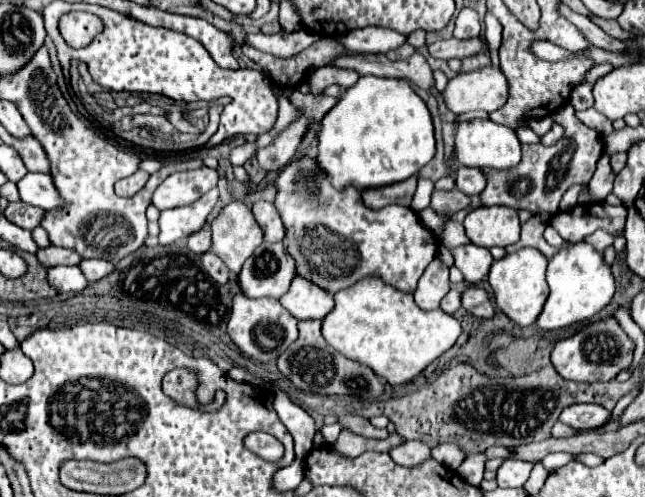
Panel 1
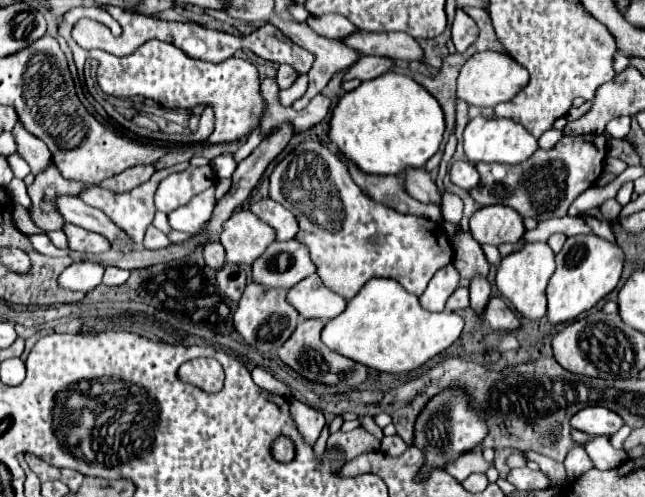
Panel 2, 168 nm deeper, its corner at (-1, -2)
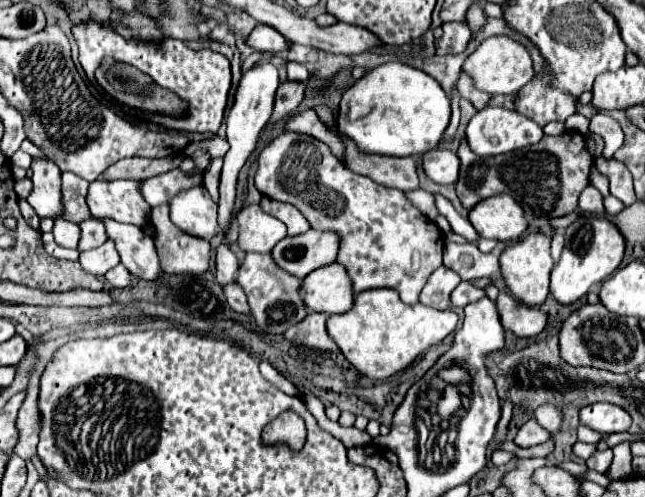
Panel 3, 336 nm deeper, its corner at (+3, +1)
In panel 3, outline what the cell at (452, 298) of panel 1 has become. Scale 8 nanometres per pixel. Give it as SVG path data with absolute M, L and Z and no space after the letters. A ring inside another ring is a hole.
M460 282L460 286L452 292L452 306L456 308L464 308L470 302L476 302L480 298L484 298L486 292L482 288L476 288L470 282Z

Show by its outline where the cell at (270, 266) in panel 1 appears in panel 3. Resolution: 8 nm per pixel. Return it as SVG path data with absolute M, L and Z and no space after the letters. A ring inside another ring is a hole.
M308 230L306 234L284 238L272 250L272 256L280 268L296 272L296 276L308 276L312 270L336 262L340 248L340 236L332 230Z

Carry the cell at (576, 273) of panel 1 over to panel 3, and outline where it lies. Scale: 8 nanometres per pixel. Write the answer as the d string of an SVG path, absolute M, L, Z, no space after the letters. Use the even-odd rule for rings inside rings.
M584 214L582 218L572 222L566 228L564 236L566 246L562 258L550 274L550 292L560 304L572 304L582 298L592 284L600 284L620 266L626 250L626 240L616 224L594 214Z

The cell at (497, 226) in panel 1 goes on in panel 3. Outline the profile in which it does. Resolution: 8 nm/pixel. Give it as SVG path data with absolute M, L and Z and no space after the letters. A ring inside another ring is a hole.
M496 194L480 200L470 212L468 220L480 234L490 240L516 240L528 228L522 206L508 194Z

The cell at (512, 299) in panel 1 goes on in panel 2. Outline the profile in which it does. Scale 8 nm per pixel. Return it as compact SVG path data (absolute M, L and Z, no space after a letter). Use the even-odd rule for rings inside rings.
M528 243L524 249L502 259L496 271L496 287L504 299L526 319L540 319L546 315L546 285L556 269L554 251L546 243Z

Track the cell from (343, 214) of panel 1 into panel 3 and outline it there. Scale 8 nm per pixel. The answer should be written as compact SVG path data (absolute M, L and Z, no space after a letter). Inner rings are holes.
M282 132L270 144L266 144L258 156L258 172L254 180L256 180L256 188L264 196L300 208L300 212L304 212L312 228L334 230L340 234L342 242L340 242L338 262L348 268L356 294L370 288L392 288L400 294L402 302L416 304L428 276L442 264L442 250L444 250L442 232L430 218L426 218L406 198L402 190L380 186L374 180L352 172L342 160L338 160L330 152L330 148L324 142L308 134Z

